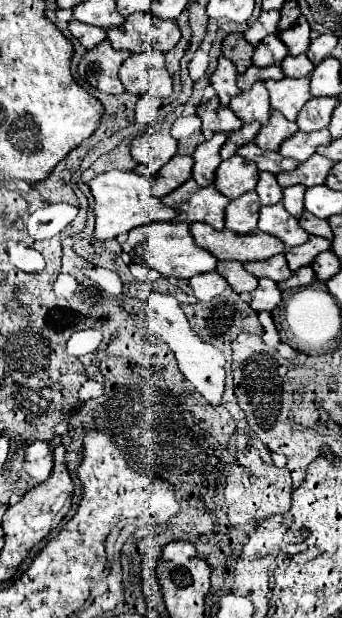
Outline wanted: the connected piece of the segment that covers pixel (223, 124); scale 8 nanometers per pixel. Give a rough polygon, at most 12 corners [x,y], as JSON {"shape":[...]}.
{"shape":[[226,106],[210,108],[196,112],[204,132],[234,132],[242,122]]}

